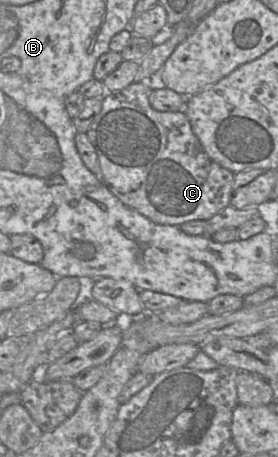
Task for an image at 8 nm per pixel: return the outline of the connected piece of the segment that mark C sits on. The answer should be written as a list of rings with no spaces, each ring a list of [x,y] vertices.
[[[140,81],[133,82],[120,91],[106,92],[102,97],[101,111],[87,131],[87,136],[94,146],[99,159],[102,182],[125,205],[136,210],[156,224],[180,226],[191,220],[209,220],[230,205],[230,194],[235,173],[222,167],[207,155],[198,138],[192,131],[190,122],[184,111],[157,111],[152,108],[149,102],[151,92],[152,89]]]

